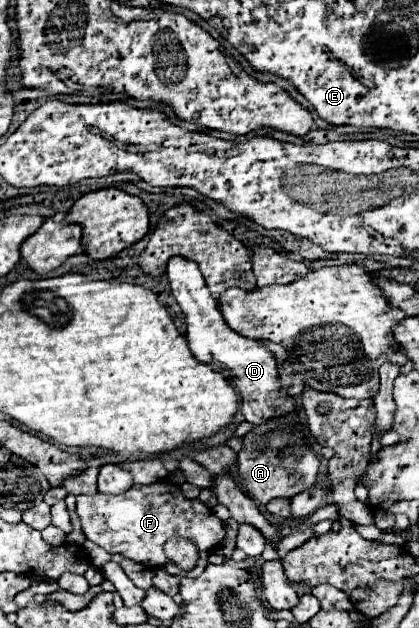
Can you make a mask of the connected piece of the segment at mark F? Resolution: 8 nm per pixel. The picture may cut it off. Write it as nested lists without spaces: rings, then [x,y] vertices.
[[[160,481],[152,485],[134,485],[134,489],[122,495],[106,495],[106,493],[82,495],[78,497],[76,513],[80,515],[82,531],[90,541],[100,545],[104,551],[120,553],[126,559],[144,565],[146,569],[154,569],[152,565],[156,565],[156,569],[168,565],[162,547],[170,537],[180,535],[192,539],[200,549],[200,559],[196,569],[186,575],[194,579],[206,569],[210,551],[214,551],[226,535],[224,523],[212,513],[212,509],[208,509],[198,499],[194,501],[186,499],[180,487],[170,481]]]

